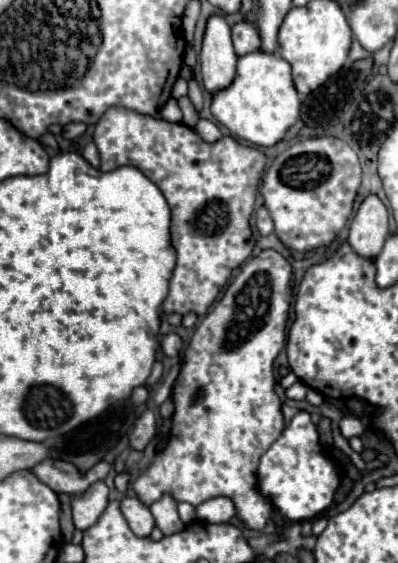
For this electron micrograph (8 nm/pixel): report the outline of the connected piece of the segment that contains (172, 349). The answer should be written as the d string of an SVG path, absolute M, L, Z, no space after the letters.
M169 334L169 336L165 336L163 342L161 342L161 348L163 348L163 352L165 352L167 356L177 356L179 350L181 350L181 346L183 346L183 342L181 342L181 338L179 338L177 334Z

